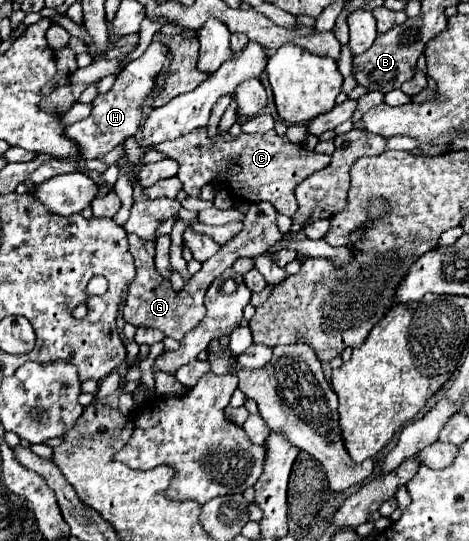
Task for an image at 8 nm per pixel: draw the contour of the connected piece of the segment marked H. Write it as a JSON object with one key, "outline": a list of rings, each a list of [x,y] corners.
{"outline":[[[152,40],[148,50],[140,58],[126,64],[124,70],[116,76],[114,88],[104,96],[96,96],[96,100],[92,102],[94,106],[92,114],[72,124],[70,128],[66,128],[68,140],[74,140],[78,148],[82,148],[82,160],[102,158],[104,154],[114,150],[118,144],[122,144],[128,136],[134,136],[138,132],[142,124],[142,106],[146,98],[156,90],[156,78],[164,68],[166,54],[168,54],[168,48],[162,42]]]}

